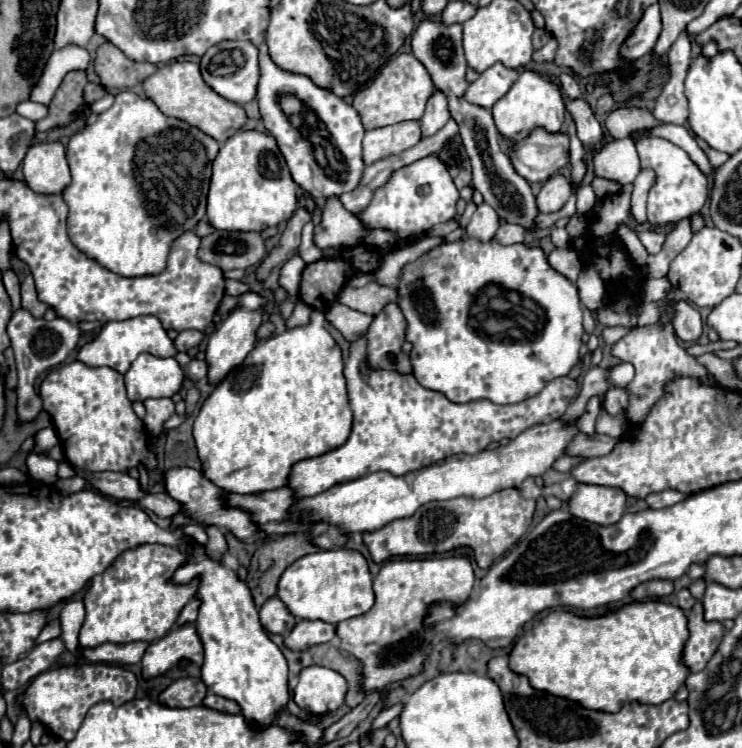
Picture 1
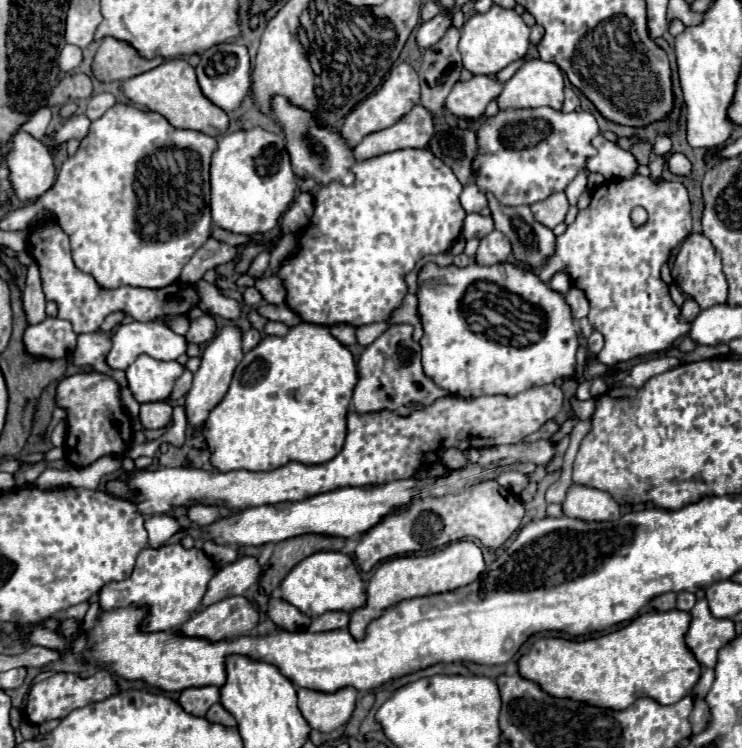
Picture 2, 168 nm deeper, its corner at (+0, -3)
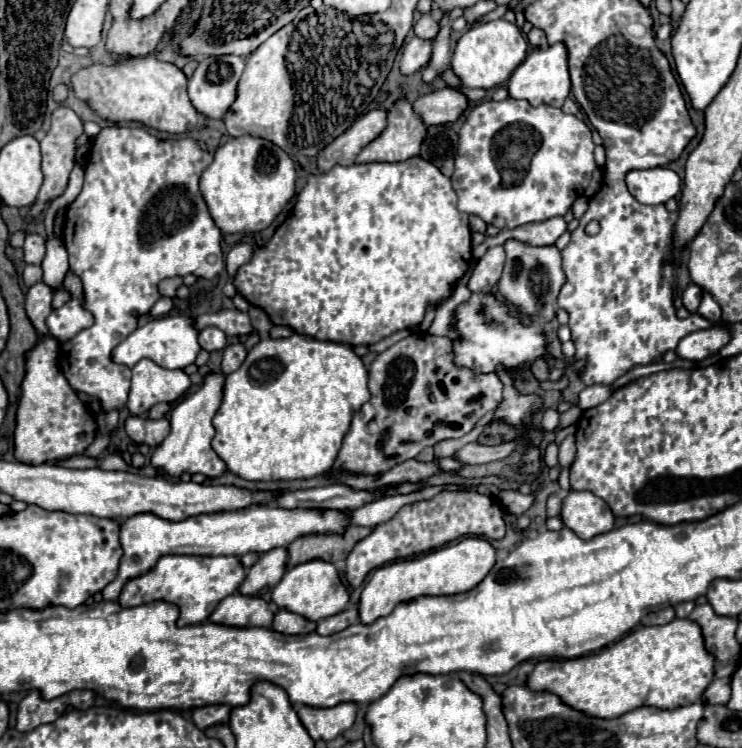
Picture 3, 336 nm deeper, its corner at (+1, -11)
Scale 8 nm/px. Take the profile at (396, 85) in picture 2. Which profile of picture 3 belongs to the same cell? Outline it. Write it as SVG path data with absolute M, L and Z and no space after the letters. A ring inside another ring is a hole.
M379 108L359 116L359 120L355 120L355 124L347 128L347 132L337 136L327 148L323 148L323 152L319 152L317 156L319 172L327 172L337 164L351 166L357 154L361 152L361 148L367 146L371 140L375 140L375 136L383 132L385 124L387 124L387 114L385 110Z

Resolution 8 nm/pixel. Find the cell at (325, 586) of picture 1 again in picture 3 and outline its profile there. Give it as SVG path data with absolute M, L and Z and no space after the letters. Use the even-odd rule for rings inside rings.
M311 560L311 562L303 562L293 566L291 570L285 572L285 576L281 578L281 582L275 586L271 600L279 606L285 608L289 612L301 614L307 620L321 620L333 614L339 614L345 610L347 602L349 602L349 594L345 590L345 586L341 584L339 572L331 562L323 562L323 560Z

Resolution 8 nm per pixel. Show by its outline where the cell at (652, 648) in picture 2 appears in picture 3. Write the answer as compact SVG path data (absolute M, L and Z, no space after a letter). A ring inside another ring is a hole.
M671 620L665 626L639 626L615 644L589 654L581 656L575 660L543 660L537 662L535 670L529 674L527 686L535 692L553 692L557 694L567 706L585 712L587 716L593 718L619 718L639 706L647 704L655 708L677 708L677 706L687 706L693 702L699 702L705 688L711 684L715 678L715 658L713 654L707 652L705 640L701 634L699 624L691 620Z

